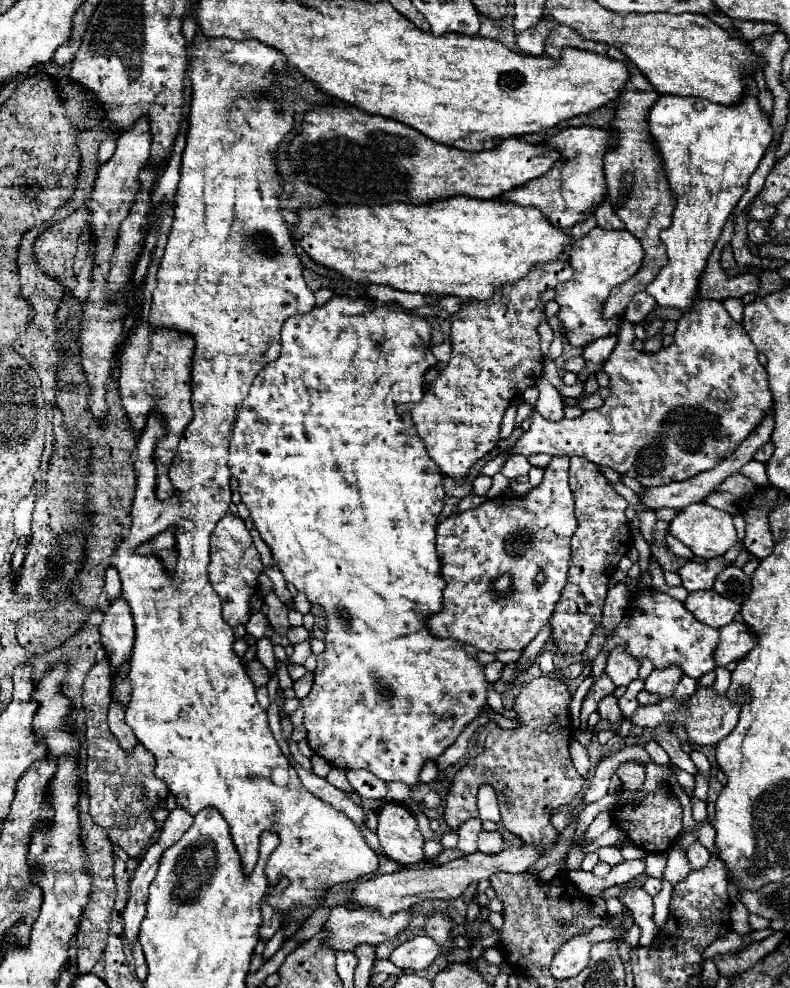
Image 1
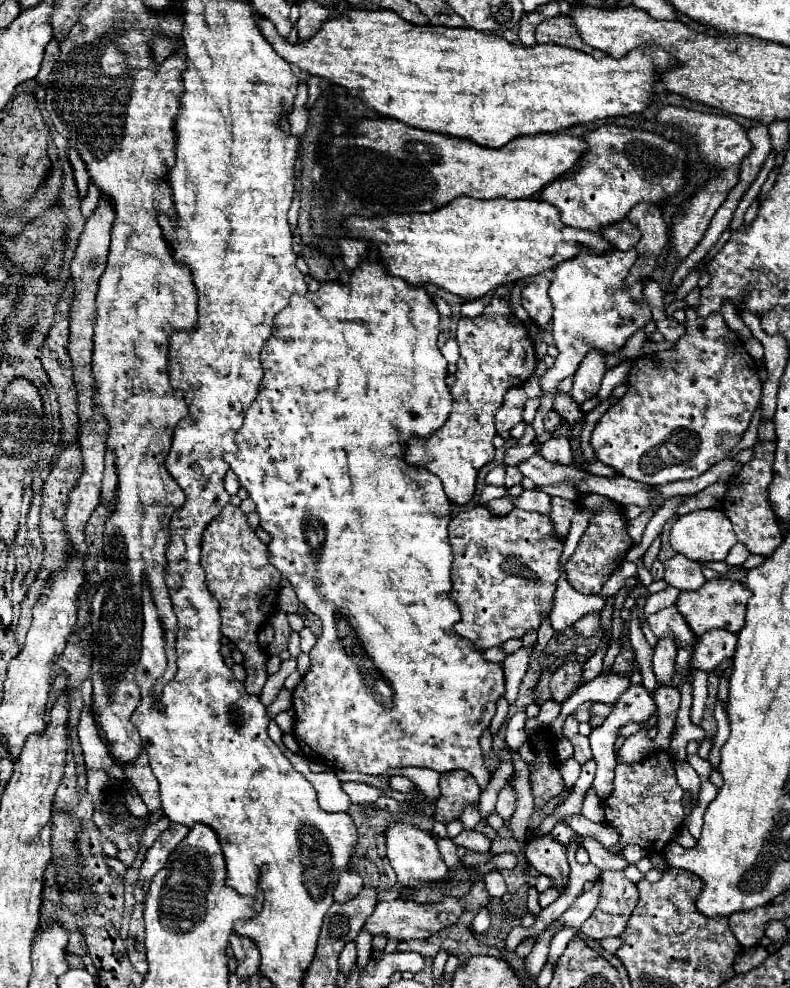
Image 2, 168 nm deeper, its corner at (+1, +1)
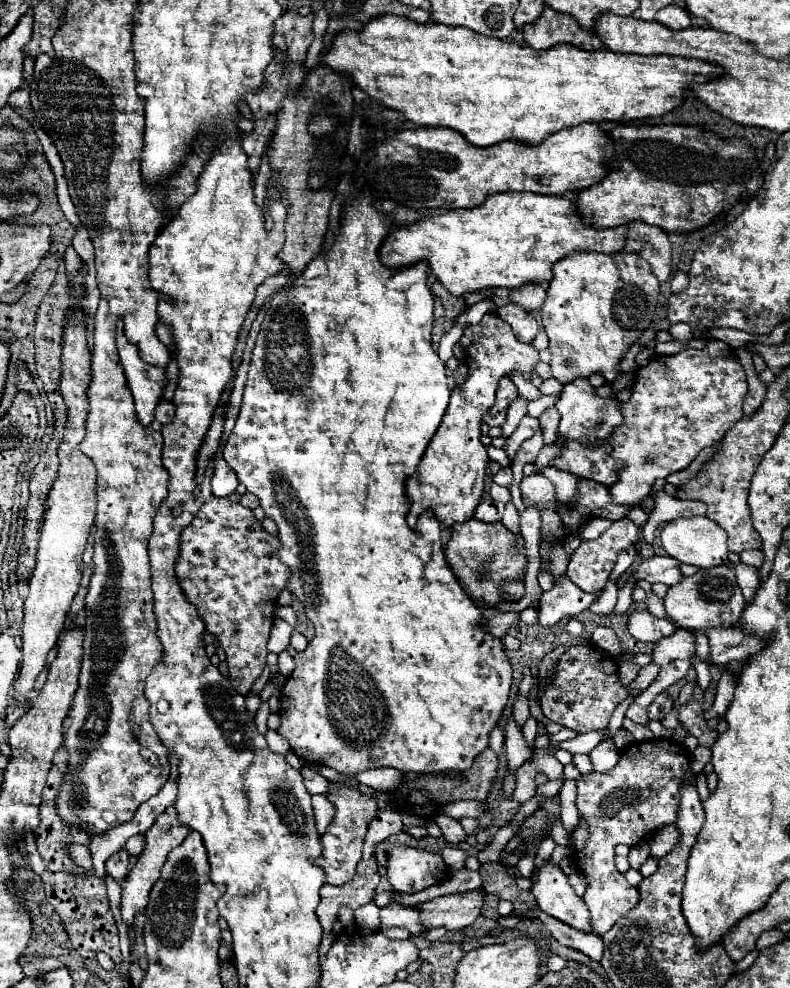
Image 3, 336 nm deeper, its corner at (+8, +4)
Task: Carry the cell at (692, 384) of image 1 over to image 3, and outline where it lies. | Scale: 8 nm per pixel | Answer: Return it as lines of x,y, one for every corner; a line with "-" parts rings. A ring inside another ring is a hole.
712,340
704,350
690,350
690,348
688,348
688,350
684,350
684,352
674,354
674,356
654,356
648,366
638,368
638,372
636,372
636,384
634,384
634,388
632,388
632,396
630,396
628,402
622,404
624,426
618,428
618,432
614,432
614,436
610,436
612,456
614,456
618,462
624,462
624,464
626,464
626,468
622,470
620,482
618,482
614,488
610,488
610,494
614,496
614,502
618,502
618,504
636,504
636,502
640,502
642,498
648,496
648,490
652,488
652,484
654,484
656,478
666,478
668,474
674,474
674,472
680,472
680,470
688,468
690,462
696,458
696,454
698,454
702,448
712,446
712,444
716,444
718,440
722,440
722,436
726,434
726,430
732,428
732,424
742,418
742,400
744,400
746,392
748,392
748,382
746,382
744,368
738,364
734,350
732,350
728,344
720,342
720,340

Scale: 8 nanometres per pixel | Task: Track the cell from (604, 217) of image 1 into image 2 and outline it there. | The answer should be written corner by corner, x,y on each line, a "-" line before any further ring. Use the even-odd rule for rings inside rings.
623,219
619,223
613,223
613,225
603,227
599,231
599,235
605,235
605,239
609,243
613,243
621,251
627,251
627,249
635,247
637,241
639,241
639,237
641,237
641,233
637,231
637,227
631,225
629,219

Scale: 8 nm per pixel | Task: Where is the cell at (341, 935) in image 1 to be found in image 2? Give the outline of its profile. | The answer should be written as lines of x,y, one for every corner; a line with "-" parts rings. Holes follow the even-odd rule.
447,897
441,903
413,903
413,901
405,901
405,899
379,901
375,905
375,911
371,913
371,917
365,921
363,929
367,933
371,933
373,937
385,935
389,941
427,939
433,933
437,933
439,929
455,923
459,919
459,915
463,913
463,907
465,907
465,903
461,899
455,899
455,897

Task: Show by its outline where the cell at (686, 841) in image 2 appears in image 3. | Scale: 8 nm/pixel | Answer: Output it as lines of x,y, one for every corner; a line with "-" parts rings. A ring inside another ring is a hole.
668,824
666,828
658,830
656,836
650,842
650,856
652,858
662,858
670,852
670,848
674,848
674,844
678,842
678,830
674,824

